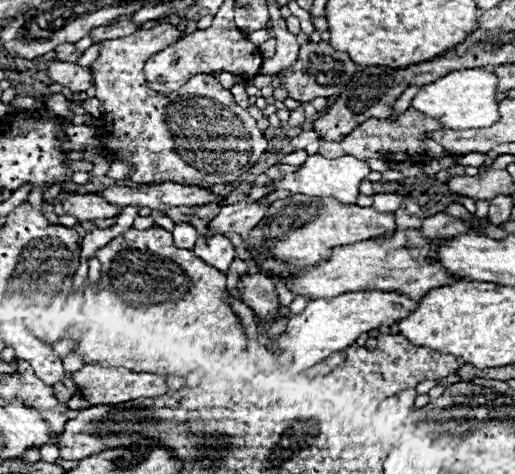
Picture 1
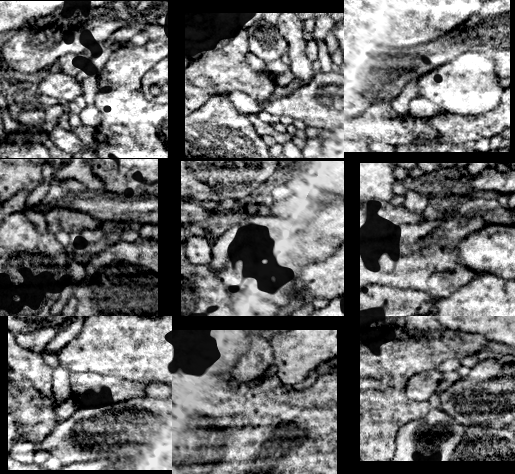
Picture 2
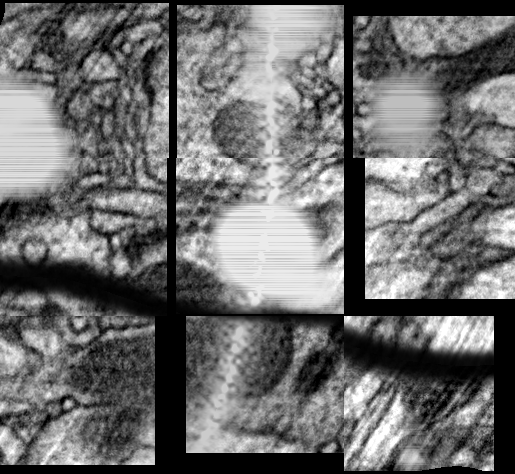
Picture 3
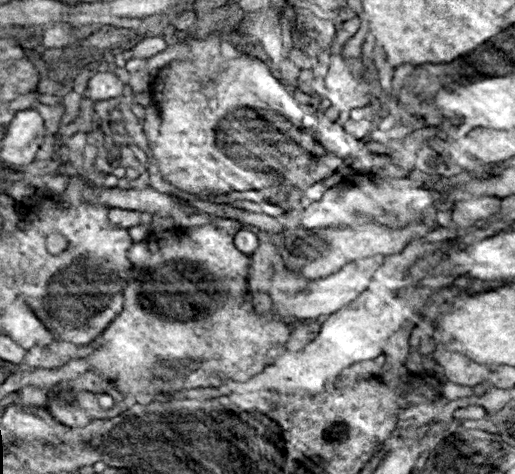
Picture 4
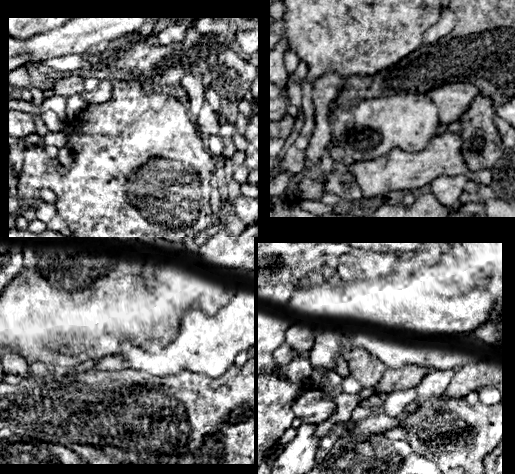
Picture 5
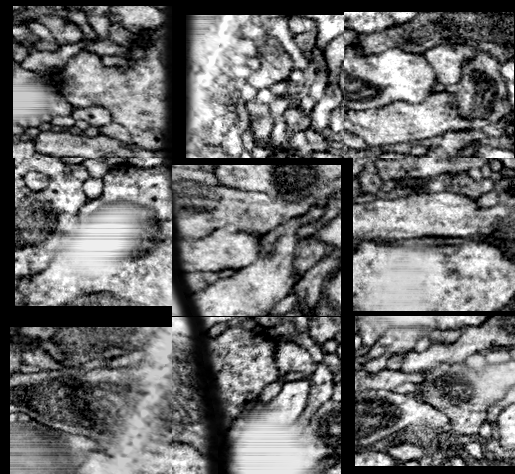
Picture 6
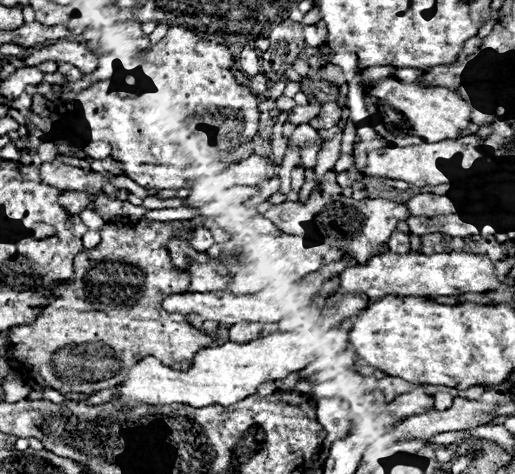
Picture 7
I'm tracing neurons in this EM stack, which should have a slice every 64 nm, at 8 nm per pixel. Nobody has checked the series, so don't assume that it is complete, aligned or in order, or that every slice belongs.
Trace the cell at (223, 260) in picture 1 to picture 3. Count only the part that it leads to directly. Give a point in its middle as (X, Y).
(400, 164)

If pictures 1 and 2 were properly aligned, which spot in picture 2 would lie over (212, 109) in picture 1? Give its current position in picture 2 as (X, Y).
(228, 135)

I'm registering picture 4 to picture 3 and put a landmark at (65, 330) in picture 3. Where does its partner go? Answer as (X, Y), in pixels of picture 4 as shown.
(91, 407)

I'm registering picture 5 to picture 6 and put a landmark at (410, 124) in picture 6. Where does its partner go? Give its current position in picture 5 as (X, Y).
(405, 171)

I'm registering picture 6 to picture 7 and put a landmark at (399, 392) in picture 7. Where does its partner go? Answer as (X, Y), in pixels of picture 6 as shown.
(379, 332)

